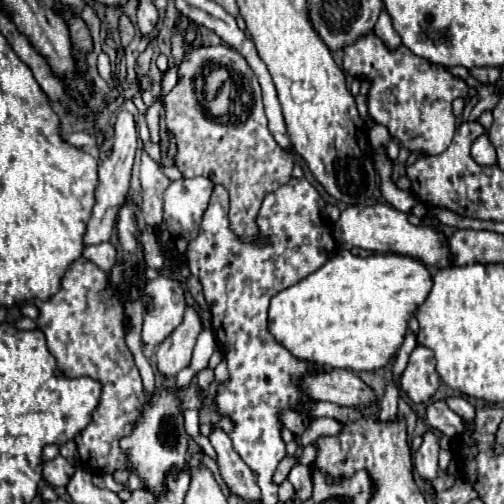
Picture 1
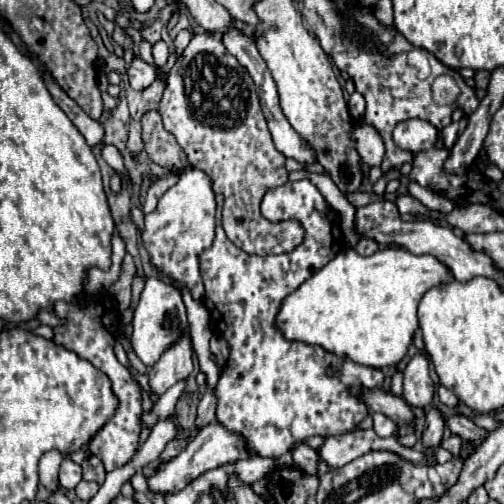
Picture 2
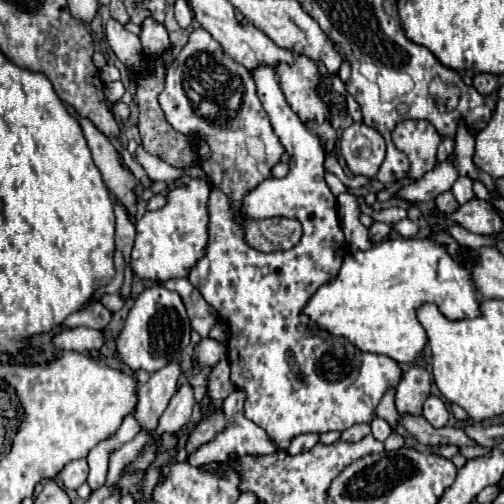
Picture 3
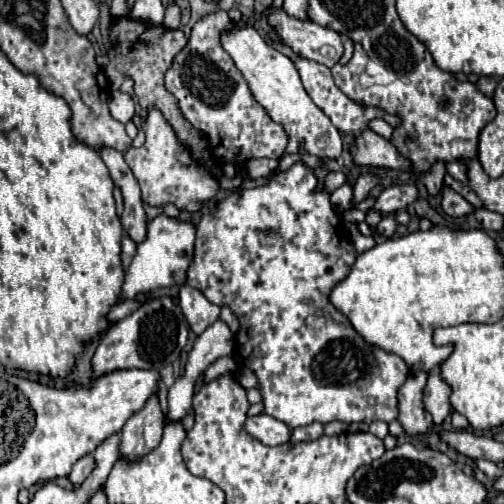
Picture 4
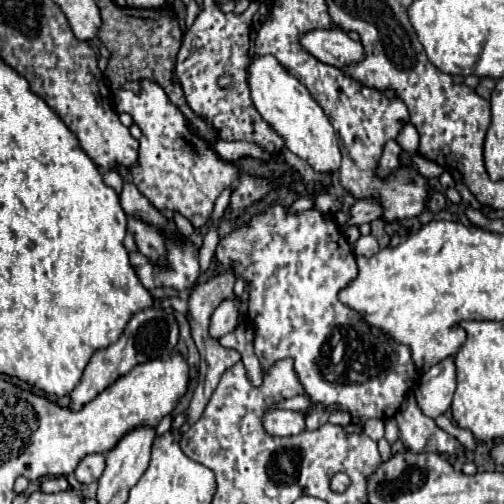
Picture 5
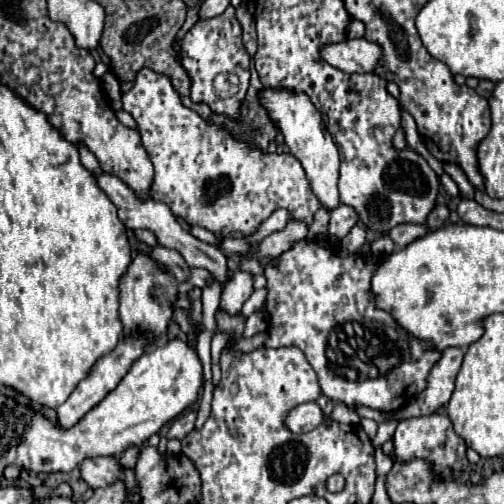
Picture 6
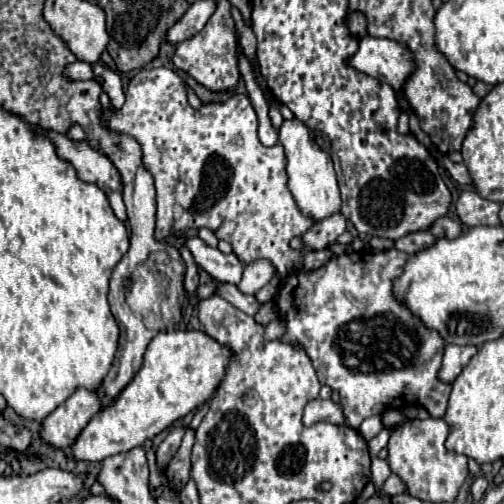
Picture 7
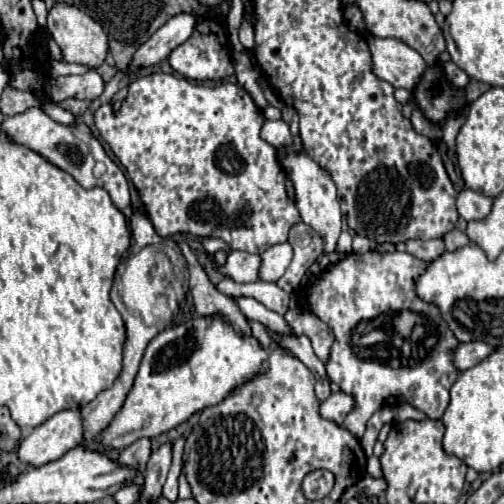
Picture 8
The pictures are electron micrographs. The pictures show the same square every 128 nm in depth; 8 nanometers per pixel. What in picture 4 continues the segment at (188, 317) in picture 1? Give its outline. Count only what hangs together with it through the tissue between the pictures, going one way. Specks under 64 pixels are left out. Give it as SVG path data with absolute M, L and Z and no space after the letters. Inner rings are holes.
M152 396L146 406L136 412L120 434L120 456L128 456L134 460L136 456L146 456L160 444L164 430L164 416L158 406L158 396Z

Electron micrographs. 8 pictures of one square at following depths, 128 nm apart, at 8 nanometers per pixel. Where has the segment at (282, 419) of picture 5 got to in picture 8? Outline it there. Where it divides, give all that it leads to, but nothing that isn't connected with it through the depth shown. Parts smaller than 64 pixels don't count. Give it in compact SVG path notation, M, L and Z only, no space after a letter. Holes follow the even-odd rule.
M334 392L328 400L324 400L320 404L320 414L336 424L342 424L344 418L350 414L350 410L354 408L354 400L352 400L352 394L346 394L346 392Z

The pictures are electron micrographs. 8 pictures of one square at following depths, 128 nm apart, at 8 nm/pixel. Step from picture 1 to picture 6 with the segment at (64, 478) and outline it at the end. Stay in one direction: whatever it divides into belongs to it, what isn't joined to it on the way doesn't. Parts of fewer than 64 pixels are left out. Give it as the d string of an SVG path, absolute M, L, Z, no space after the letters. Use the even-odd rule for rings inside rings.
M116 456L88 458L80 464L80 472L82 472L82 480L90 488L106 488L106 486L110 486L118 480L124 480L126 500L132 500L132 502L140 500L140 494L136 492L134 470L132 468L122 468L122 464Z

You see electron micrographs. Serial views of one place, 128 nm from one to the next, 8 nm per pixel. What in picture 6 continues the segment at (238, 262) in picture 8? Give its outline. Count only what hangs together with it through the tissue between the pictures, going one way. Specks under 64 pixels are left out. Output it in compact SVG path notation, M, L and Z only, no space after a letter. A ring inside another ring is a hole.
M102 172L102 174L94 174L98 186L106 192L106 196L112 200L112 204L118 208L118 218L124 222L126 228L132 228L132 230L138 230L138 228L148 228L152 230L156 236L158 236L158 242L160 246L164 248L174 248L178 250L184 260L188 262L190 268L206 268L212 276L216 276L216 280L222 284L222 282L228 282L230 276L228 276L228 264L226 264L226 256L222 254L222 250L218 246L212 246L212 244L206 244L206 242L200 242L198 238L194 238L188 230L184 230L174 214L170 212L170 208L162 202L156 202L152 198L148 200L140 200L120 178L108 174L108 172Z

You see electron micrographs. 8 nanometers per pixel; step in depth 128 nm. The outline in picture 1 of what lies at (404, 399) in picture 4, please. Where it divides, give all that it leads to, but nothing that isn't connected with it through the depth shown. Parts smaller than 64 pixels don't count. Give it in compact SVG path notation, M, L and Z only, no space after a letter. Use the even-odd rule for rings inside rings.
M416 346L410 354L408 366L400 378L402 390L412 402L428 402L440 386L440 376L434 370L436 360L430 348Z

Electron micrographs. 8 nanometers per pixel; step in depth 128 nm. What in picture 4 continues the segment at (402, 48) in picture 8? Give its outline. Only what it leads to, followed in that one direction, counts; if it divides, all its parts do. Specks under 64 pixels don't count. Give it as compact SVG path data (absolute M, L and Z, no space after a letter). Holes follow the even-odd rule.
M282 8L272 12L268 22L294 54L320 62L328 68L332 68L342 58L342 38L332 28L324 28L310 20L290 18Z

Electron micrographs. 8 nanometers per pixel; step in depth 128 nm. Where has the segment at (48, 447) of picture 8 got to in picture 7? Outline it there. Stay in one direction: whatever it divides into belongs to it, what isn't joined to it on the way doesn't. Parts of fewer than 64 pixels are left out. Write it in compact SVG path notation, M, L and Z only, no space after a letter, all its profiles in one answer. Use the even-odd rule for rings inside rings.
M78 388L64 404L44 418L40 430L42 442L52 448L68 450L96 412L100 412L98 392Z

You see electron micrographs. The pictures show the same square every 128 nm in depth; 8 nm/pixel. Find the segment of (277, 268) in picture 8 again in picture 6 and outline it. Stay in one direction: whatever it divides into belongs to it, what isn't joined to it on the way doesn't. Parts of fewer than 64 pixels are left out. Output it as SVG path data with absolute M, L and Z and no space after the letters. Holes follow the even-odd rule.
M234 256L228 258L228 266L234 270L232 280L224 286L222 292L222 300L220 306L228 312L228 314L238 314L242 310L242 304L252 296L254 292L254 278L250 272L244 272L240 268L236 268Z

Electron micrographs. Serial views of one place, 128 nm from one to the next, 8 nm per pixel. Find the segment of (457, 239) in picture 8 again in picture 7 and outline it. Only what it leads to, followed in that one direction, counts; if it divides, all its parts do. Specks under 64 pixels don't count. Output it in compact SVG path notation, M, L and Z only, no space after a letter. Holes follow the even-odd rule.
M444 216L444 218L440 218L440 220L432 226L430 232L432 232L436 238L444 236L444 238L452 240L452 238L456 238L456 236L462 234L462 228L460 228L460 222L454 222L454 220L450 220L448 216Z

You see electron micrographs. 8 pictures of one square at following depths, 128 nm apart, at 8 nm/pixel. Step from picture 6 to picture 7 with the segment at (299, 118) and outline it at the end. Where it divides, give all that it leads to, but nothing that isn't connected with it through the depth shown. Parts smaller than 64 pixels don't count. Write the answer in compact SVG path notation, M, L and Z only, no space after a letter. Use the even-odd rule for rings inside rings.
M286 120L280 126L278 140L284 148L286 156L286 174L288 174L288 188L304 216L314 222L320 222L336 212L340 212L340 190L336 182L336 172L332 166L332 158L314 142L312 130L308 130L300 120Z

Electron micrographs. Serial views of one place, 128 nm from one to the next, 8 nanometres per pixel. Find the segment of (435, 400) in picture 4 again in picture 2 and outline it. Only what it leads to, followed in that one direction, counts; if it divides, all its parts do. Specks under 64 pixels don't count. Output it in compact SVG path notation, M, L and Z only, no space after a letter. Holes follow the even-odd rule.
M430 408L426 412L426 430L424 430L424 436L422 436L422 442L428 450L434 450L434 448L440 446L444 426L446 426L446 422L442 418L442 412L438 408Z

